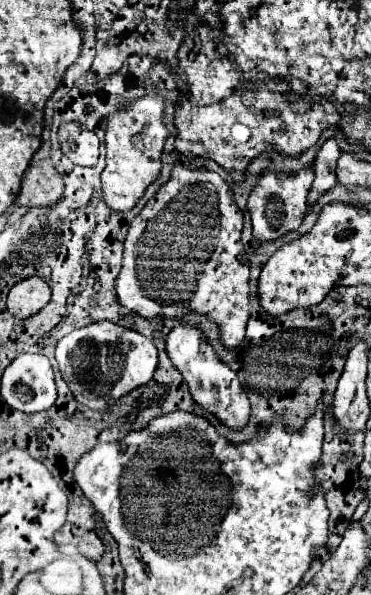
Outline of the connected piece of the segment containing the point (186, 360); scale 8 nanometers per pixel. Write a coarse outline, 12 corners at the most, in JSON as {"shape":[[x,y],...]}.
{"shape":[[179,323],[165,349],[195,403],[233,429],[249,399],[199,327]]}

